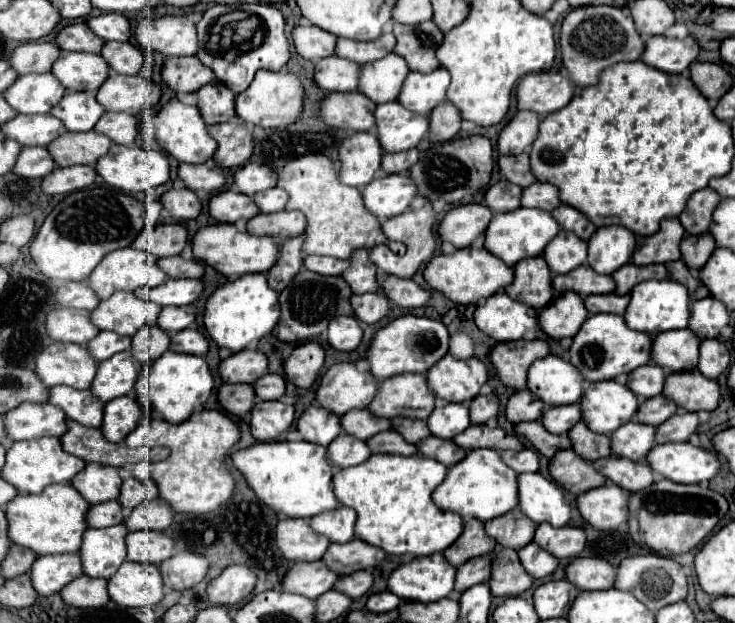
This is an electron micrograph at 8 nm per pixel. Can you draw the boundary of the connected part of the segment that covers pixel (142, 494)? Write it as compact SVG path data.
M127 477L123 481L119 501L125 509L129 509L129 507L135 509L139 503L149 501L149 487L145 483L141 483L139 479L135 479L135 477Z

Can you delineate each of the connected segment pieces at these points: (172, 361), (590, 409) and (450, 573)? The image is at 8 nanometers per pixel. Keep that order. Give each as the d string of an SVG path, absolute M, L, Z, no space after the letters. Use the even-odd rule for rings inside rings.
M169 351L149 365L149 371L145 373L145 377L137 381L135 391L139 401L151 411L159 411L165 421L183 423L187 421L187 417L191 417L191 413L197 407L203 407L207 403L207 399L213 393L213 385L215 385L213 375L203 357Z
M599 381L591 383L581 399L583 421L595 433L611 435L615 429L633 419L639 409L637 395L625 383Z
M441 555L417 557L397 567L389 577L389 591L407 601L433 603L451 595L457 569Z

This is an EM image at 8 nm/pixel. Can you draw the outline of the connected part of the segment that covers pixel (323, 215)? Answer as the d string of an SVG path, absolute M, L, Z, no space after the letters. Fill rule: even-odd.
M305 155L299 159L289 161L279 171L279 183L281 189L289 193L287 211L301 211L307 217L307 229L305 229L305 255L331 255L337 259L349 259L351 253L359 247L375 247L375 245L387 245L393 253L403 255L405 245L397 241L387 241L387 237L381 231L379 219L367 211L363 205L361 193L355 187L347 187L339 181L339 171L335 169L333 161L325 155Z

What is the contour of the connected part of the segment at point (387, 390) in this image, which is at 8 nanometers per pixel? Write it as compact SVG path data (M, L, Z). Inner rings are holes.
M405 373L405 375L395 375L389 377L379 385L379 393L375 395L373 403L369 405L369 411L379 415L379 417L419 417L427 419L431 411L435 409L435 393L427 385L427 375L425 373Z

